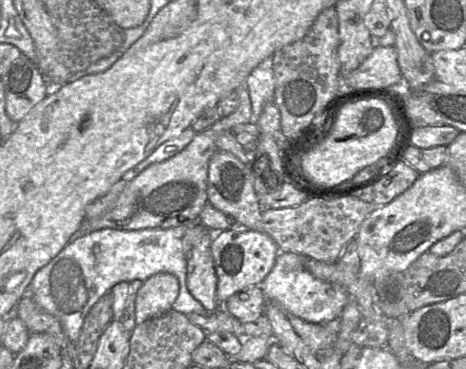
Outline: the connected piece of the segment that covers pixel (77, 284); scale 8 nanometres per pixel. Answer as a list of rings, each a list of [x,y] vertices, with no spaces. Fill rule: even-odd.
[[[186,227],[141,230],[105,228],[84,233],[71,239],[47,265],[35,273],[28,294],[42,309],[60,321],[74,345],[90,309],[117,283],[134,280],[144,282],[161,272],[170,273],[179,281],[179,294],[172,309],[185,315],[206,314],[207,310],[191,295],[186,284],[187,257],[182,248]]]

